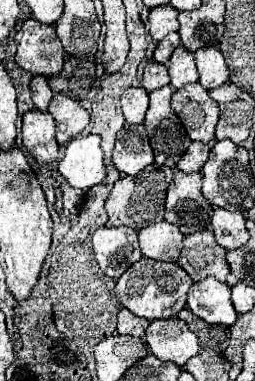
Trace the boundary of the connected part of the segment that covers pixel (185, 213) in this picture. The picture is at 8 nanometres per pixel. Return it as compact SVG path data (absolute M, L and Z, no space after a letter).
M175 170L175 178L167 190L165 220L177 224L183 234L193 234L211 226L213 204L201 194L203 174L185 174Z

